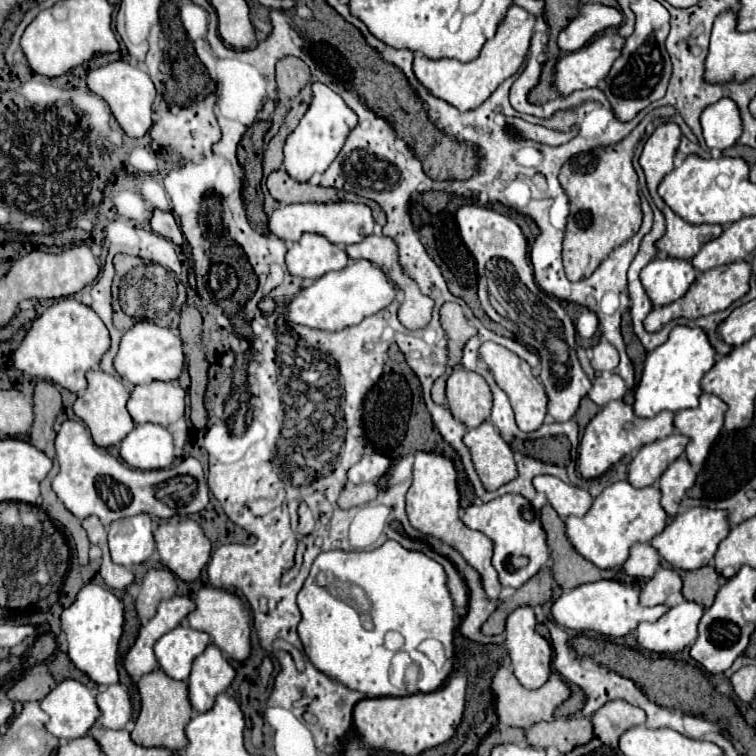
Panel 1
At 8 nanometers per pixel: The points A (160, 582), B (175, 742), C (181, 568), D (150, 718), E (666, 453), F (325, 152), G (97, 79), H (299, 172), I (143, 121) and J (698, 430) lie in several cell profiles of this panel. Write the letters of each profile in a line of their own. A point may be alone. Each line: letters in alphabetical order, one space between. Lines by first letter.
A
B D
C
E
F H
G I
J

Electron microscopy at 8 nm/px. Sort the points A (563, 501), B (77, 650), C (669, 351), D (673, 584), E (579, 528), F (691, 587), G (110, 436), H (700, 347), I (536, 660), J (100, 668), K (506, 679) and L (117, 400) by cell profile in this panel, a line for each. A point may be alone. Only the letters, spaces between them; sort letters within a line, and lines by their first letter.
A
B J
C H
D
E
F
G L
I
K

